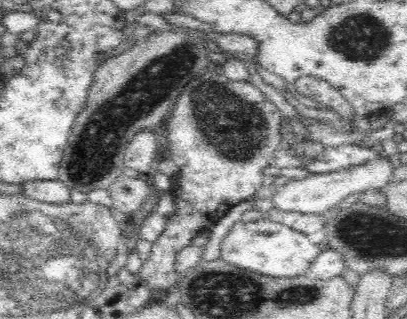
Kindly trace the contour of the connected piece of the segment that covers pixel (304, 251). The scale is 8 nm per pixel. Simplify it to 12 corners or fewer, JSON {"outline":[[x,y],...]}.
{"outline":[[237,222],[221,258],[269,276],[303,276],[325,246],[277,223]]}

